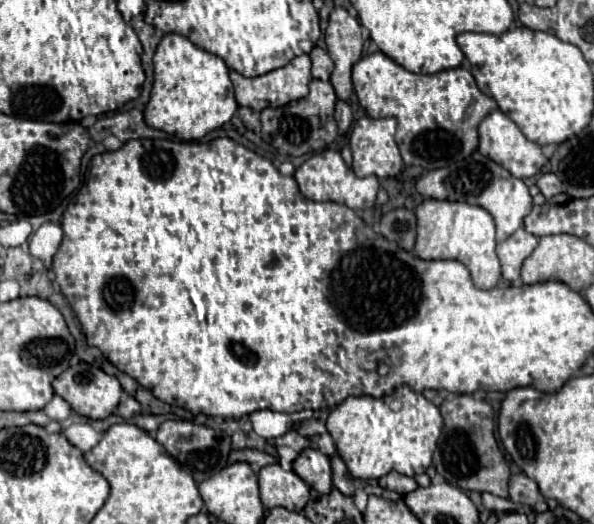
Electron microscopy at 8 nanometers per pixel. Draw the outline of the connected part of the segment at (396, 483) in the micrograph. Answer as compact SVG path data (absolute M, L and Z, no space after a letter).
M391 471L391 473L387 473L385 477L381 477L381 479L379 479L379 485L381 485L383 489L391 489L391 491L397 491L397 493L401 493L401 495L407 495L407 493L411 493L411 491L417 489L417 483L415 483L413 477L401 475L401 473L397 473L397 471Z

